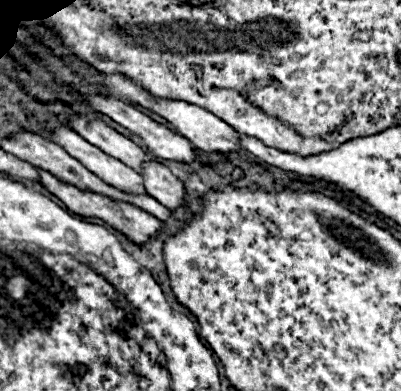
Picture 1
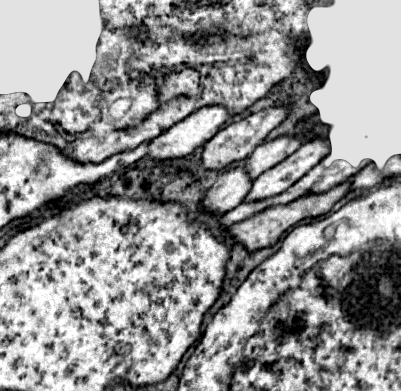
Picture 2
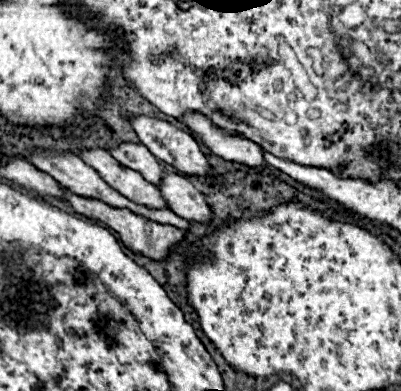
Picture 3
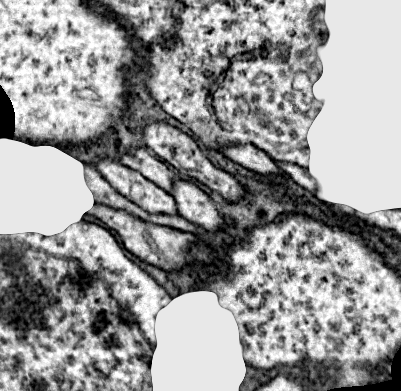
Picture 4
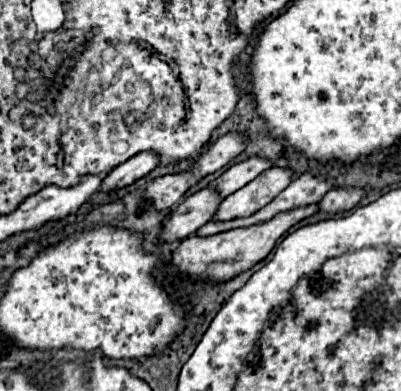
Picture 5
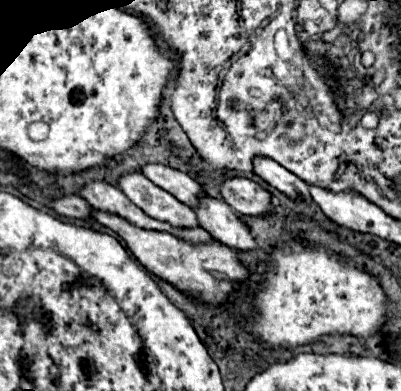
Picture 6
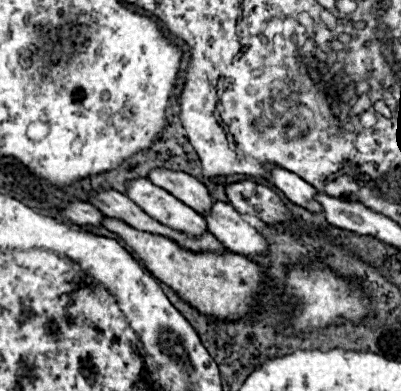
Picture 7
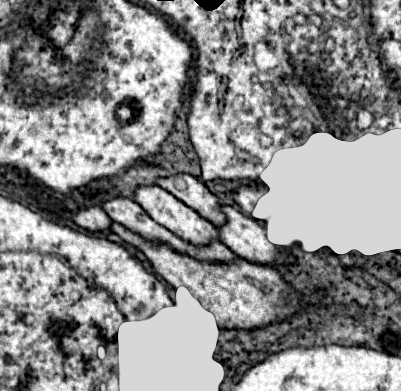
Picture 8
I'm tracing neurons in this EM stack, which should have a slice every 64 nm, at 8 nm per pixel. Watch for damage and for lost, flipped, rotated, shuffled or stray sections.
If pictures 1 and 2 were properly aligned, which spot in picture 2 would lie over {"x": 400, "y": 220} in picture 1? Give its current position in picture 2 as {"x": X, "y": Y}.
{"x": 0, "y": 220}

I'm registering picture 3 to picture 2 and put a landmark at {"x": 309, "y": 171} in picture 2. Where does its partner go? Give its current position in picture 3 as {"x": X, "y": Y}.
{"x": 91, "y": 171}

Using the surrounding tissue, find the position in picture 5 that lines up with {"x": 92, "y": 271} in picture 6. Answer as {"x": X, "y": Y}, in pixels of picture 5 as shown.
{"x": 308, "y": 271}

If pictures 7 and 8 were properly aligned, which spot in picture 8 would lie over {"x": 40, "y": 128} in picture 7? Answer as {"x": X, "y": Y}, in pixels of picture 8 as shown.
{"x": 40, "y": 128}

